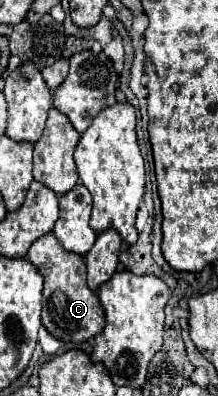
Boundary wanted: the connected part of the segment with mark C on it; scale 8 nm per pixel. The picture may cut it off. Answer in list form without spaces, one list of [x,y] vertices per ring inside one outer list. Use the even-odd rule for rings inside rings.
[[[47,233],[31,245],[27,259],[45,277],[43,311],[41,311],[41,319],[43,319],[45,329],[51,335],[55,335],[57,339],[71,341],[71,343],[83,343],[89,337],[95,337],[105,325],[105,311],[99,303],[99,297],[95,295],[95,291],[89,289],[87,281],[85,281],[83,257],[63,249],[63,245],[57,241],[57,237],[53,233]]]

